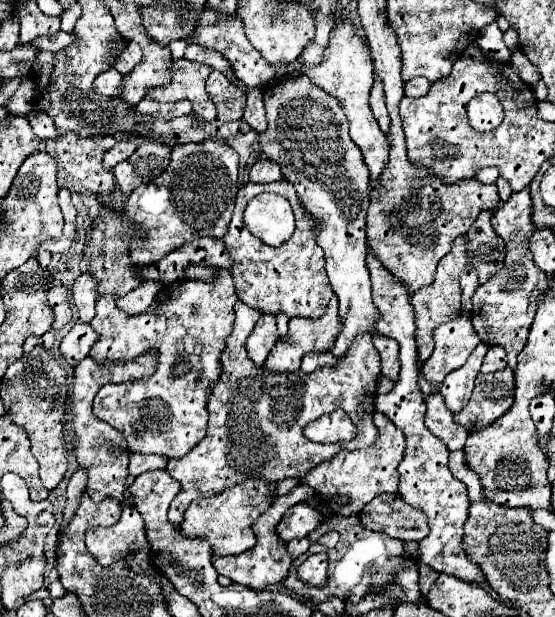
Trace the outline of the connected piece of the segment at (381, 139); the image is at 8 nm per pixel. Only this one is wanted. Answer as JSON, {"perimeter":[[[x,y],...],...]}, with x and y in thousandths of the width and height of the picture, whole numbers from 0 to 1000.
{"perimeter":[[[611,32],[596,52],[596,68],[586,81],[586,97],[568,110],[546,107],[546,117],[571,139],[578,139],[589,152],[596,152],[618,165],[622,185],[625,185],[629,201],[632,201],[632,224],[654,246],[658,266],[661,266],[665,282],[668,282],[665,301],[676,305],[676,301],[683,301],[683,279],[690,279],[690,269],[697,269],[701,230],[697,230],[697,220],[683,211],[683,204],[668,185],[668,175],[665,175],[665,149],[668,149],[676,123],[672,123],[672,104],[668,104],[665,78],[661,78],[658,65],[650,58],[643,58],[643,52],[647,49],[629,32]]]}

